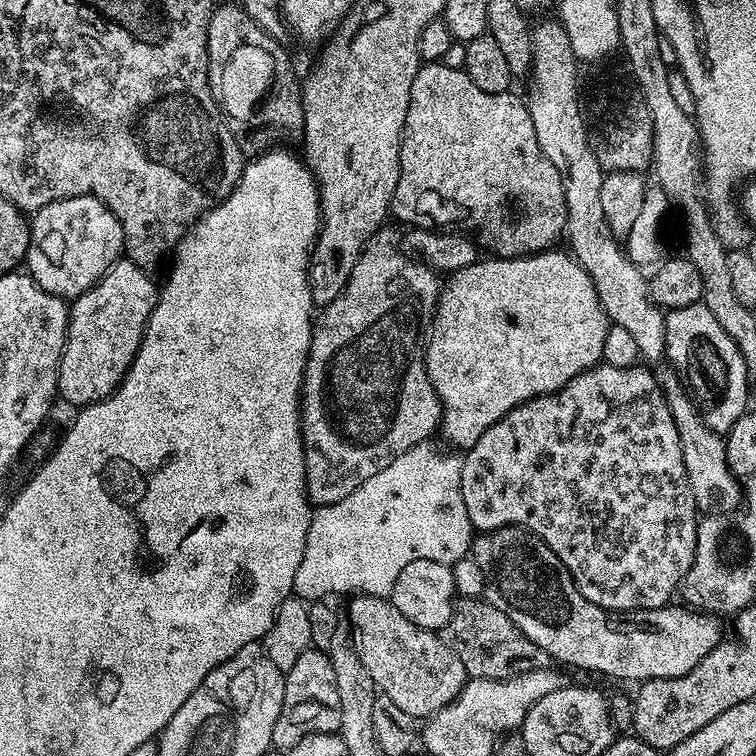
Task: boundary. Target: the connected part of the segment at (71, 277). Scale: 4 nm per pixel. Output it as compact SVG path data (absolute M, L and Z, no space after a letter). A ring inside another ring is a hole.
M93 196L50 202L34 213L30 223L27 275L42 290L62 297L65 302L93 288L124 252L124 235L118 218Z

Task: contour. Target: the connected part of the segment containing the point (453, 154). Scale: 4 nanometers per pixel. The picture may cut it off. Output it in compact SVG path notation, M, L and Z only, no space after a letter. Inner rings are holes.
M442 62L425 63L414 78L414 86L410 86L410 106L406 110L406 126L404 137L400 143L400 177L394 190L392 207L393 217L397 216L407 226L415 226L425 230L463 230L474 234L481 245L489 248L489 253L500 258L509 256L531 256L534 252L547 252L553 247L556 239L565 235L568 227L568 211L566 210L566 194L562 186L562 178L558 170L554 170L554 162L542 154L538 146L538 134L534 134L534 122L528 113L528 104L512 96L511 91L490 94L486 90L478 90L474 82L464 73L463 68L451 68Z

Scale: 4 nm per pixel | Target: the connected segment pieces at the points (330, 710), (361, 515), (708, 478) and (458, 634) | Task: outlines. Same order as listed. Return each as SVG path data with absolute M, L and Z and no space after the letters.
M310 647L298 658L293 668L285 675L282 710L278 714L278 722L274 722L272 748L276 750L289 748L298 742L302 742L302 738L309 736L312 732L339 733L341 726L342 710L338 706L338 686L334 682L334 670L328 660L327 651Z
M423 443L406 450L406 454L398 454L398 458L394 458L394 462L390 462L390 466L386 466L386 470L378 470L378 474L374 474L374 478L366 478L366 482L362 482L362 486L358 486L358 490L346 494L346 498L342 498L333 504L319 505L313 511L310 530L306 534L306 550L302 554L302 566L298 566L298 574L294 574L292 591L297 597L305 602L324 602L329 599L328 595L336 596L339 592L348 592L347 594L388 598L391 597L394 590L394 582L398 582L398 574L402 574L402 570L406 570L406 566L410 566L410 562L433 560L455 566L459 560L463 560L469 555L474 539L474 529L466 514L466 502L462 502L462 490L460 489L464 461L455 451L439 452L436 448L428 447L427 443Z
M665 366L660 376L658 372L658 388L664 391L663 403L678 430L686 479L697 509L708 514L735 513L742 503L742 484L728 466L728 455L724 449L725 437L705 422L700 409L696 407L695 399L686 391L685 381L671 367Z
M463 597L453 605L450 622L441 629L440 637L458 656L465 666L466 675L471 679L490 678L505 680L530 670L551 665L552 659L536 643L528 638L506 614L487 600L477 597Z

